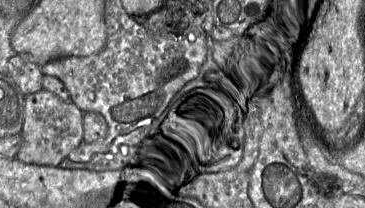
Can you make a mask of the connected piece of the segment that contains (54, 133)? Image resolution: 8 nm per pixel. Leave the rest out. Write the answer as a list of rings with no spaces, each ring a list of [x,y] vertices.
[[[47,90],[25,96],[22,145],[16,159],[27,164],[60,167],[84,142],[83,119],[84,113],[73,102],[65,102]]]

